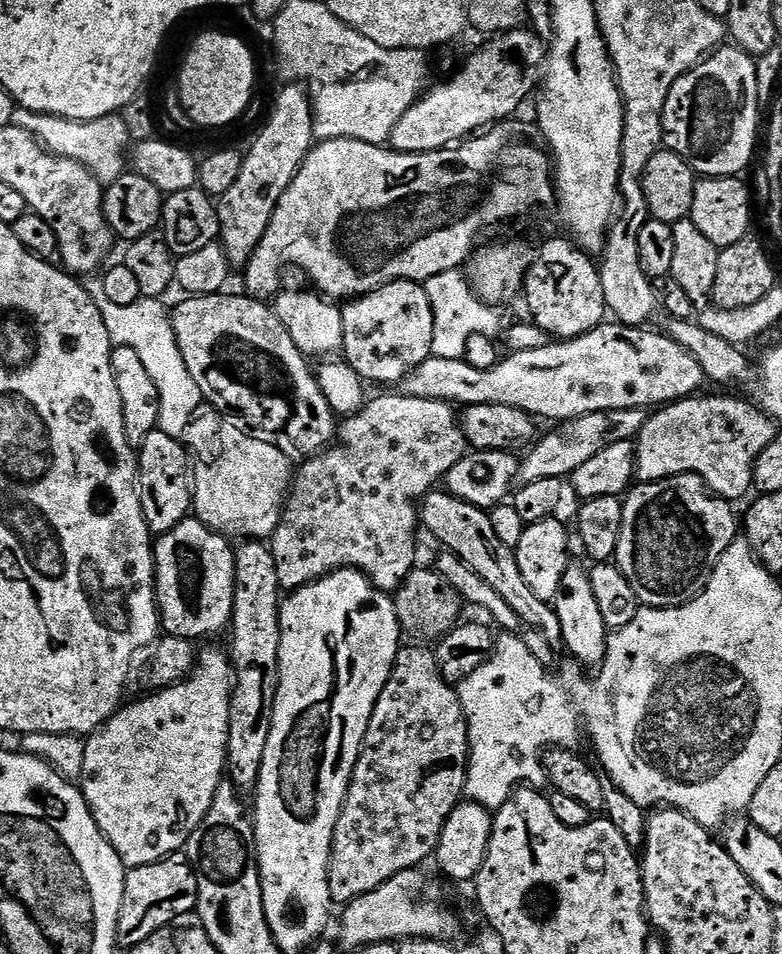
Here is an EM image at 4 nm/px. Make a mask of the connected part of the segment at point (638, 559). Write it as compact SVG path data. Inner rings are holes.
M701 476L637 483L622 503L622 534L614 563L626 574L626 582L634 586L641 605L649 608L677 608L702 594L714 566L730 542L738 539L738 516L732 513L733 505L713 494Z

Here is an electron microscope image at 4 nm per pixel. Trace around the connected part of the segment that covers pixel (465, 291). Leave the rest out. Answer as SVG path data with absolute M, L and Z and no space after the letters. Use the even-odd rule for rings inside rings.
M463 271L438 274L426 281L426 287L430 306L434 310L432 355L462 360L466 354L466 342L470 342L474 334L495 337L501 331L502 323L500 324L500 316L496 313L499 311L480 299L480 295L472 289Z

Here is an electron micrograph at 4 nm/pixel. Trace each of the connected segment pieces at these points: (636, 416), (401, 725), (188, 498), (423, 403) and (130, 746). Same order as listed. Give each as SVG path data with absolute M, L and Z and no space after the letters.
M627 408L626 410L602 410L594 414L579 416L573 420L557 423L553 432L548 432L539 437L527 449L526 455L520 463L520 484L538 482L538 478L568 478L594 454L606 450L606 446L614 446L614 442L623 440L635 441L639 436L646 412L643 408Z
M428 646L416 647L420 648L401 647L400 652L396 655L390 678L386 682L386 686L382 686L382 694L378 694L378 702L372 711L372 717L366 730L366 738L362 742L360 757L354 766L352 781L344 799L344 808L340 811L340 817L336 823L332 839L332 853L328 863L330 894L333 905L336 906L347 906L353 900L357 900L359 896L365 896L378 890L378 886L390 882L390 878L394 878L411 868L420 868L423 865L423 860L431 861L438 846L438 838L442 838L442 826L446 826L446 818L450 818L453 810L465 799L464 785L468 783L468 723L464 707L460 701L460 693L442 678L442 674L438 670L435 651Z
M159 430L146 434L138 450L138 491L142 514L153 534L174 530L183 520L189 519L192 507L192 486L190 464L184 453L185 445L177 437Z
M397 394L397 396L380 396L377 400L369 399L360 411L347 417L339 425L338 439L323 452L309 456L303 461L304 464L295 469L292 487L289 491L284 512L280 515L278 526L272 531L270 547L274 554L274 566L278 566L278 582L281 589L295 590L313 584L315 580L321 580L323 576L329 576L340 568L355 568L357 572L368 577L368 581L379 588L382 592L395 593L402 586L405 578L417 567L416 560L416 532L418 528L418 504L428 492L437 487L436 484L447 477L449 470L459 462L469 451L468 439L464 437L461 417L453 405L444 400L431 400L430 398L414 398Z
M208 648L204 653L199 653L191 672L182 680L176 681L168 688L153 691L153 696L145 700L136 700L133 704L125 703L117 712L106 721L102 727L91 733L84 740L86 750L86 762L84 763L84 774L82 777L82 791L84 800L92 812L94 822L98 830L114 846L118 858L124 863L125 869L137 868L153 864L159 860L166 860L177 855L176 852L187 845L188 839L194 834L194 830L206 818L210 806L214 802L217 790L226 776L226 765L228 762L228 723L230 722L230 702L232 701L232 686L234 677L232 675L232 662L227 651L220 648Z

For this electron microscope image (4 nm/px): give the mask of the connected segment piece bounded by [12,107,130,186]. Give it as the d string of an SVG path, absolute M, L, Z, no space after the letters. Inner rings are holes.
M17 107L12 122L32 132L41 144L55 156L69 156L85 168L91 168L101 184L113 184L126 171L126 161L130 156L130 141L123 115L103 116L97 120L64 120L60 116L47 116L41 112L31 112Z

